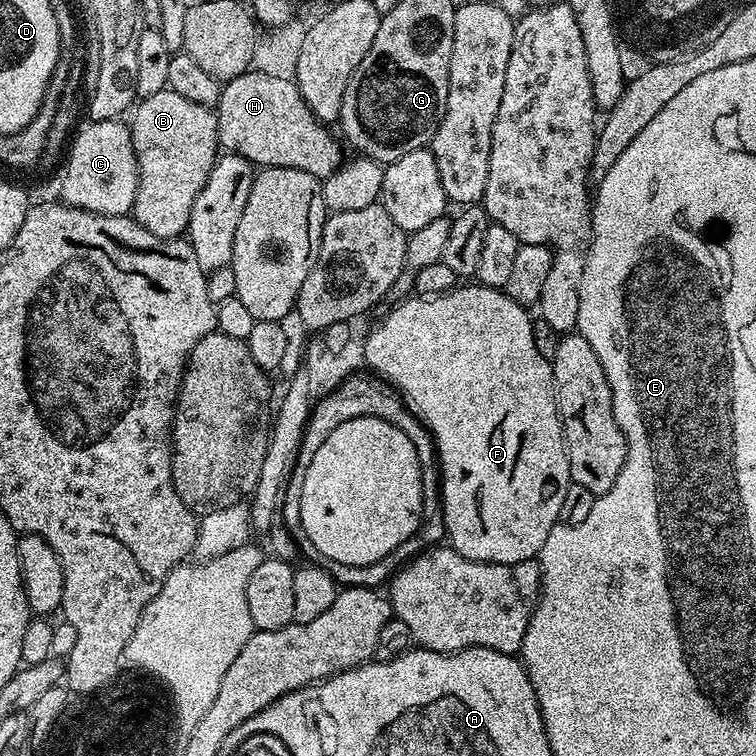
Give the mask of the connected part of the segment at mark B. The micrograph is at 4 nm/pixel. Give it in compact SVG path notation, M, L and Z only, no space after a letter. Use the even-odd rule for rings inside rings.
M166 87L158 94L143 97L135 105L131 116L132 146L138 162L138 190L131 215L146 230L150 230L150 234L161 236L164 240L179 237L188 227L194 198L198 198L198 190L206 186L206 178L210 178L210 170L218 159L215 111L198 106L198 102L189 102L182 98L182 94L174 94L174 90Z

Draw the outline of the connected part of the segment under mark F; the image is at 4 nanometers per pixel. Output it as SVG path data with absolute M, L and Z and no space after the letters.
M479 282L465 284L468 284L465 288L457 286L440 296L404 300L397 308L390 309L388 317L368 337L363 337L364 362L375 375L388 381L400 393L400 399L410 410L410 414L414 414L428 427L436 443L442 485L442 528L443 531L448 531L447 543L450 547L474 562L487 564L517 564L536 560L542 550L542 542L546 542L552 527L560 523L562 498L566 498L566 490L573 484L568 447L564 441L564 422L560 418L556 394L556 379L552 377L552 361L545 353L543 356L539 346L536 345L536 332L532 329L532 320L528 317L530 312L527 307L512 300L504 290L486 288Z

